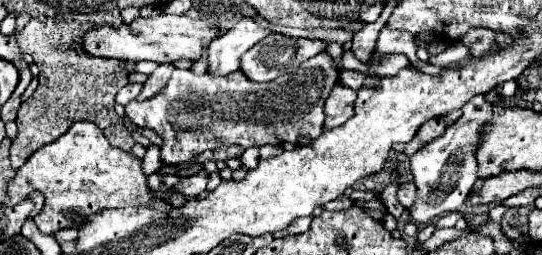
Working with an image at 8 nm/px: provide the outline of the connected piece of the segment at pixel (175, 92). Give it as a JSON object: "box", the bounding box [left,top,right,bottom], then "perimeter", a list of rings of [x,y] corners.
{"box":[125,51,339,165],"perimeter":[[[327,51],[311,57],[305,65],[305,71],[287,73],[269,83],[249,81],[241,71],[229,73],[225,77],[213,77],[211,73],[195,75],[189,69],[173,69],[169,83],[165,85],[165,91],[153,97],[153,101],[131,101],[125,109],[127,109],[127,117],[137,127],[151,129],[165,141],[165,145],[161,147],[161,157],[169,165],[181,165],[191,161],[203,151],[213,151],[223,145],[241,145],[243,149],[249,149],[253,145],[259,145],[259,147],[267,143],[299,145],[301,139],[309,139],[309,137],[317,139],[323,131],[323,121],[325,121],[323,105],[337,83],[337,75],[339,75],[339,69],[333,65],[333,57]]]}

